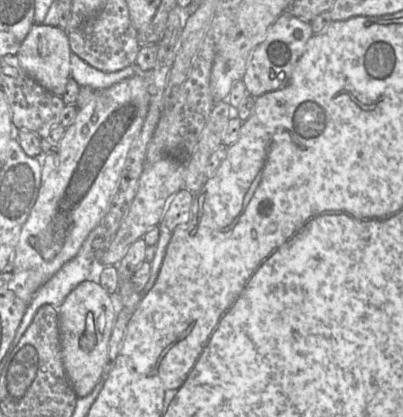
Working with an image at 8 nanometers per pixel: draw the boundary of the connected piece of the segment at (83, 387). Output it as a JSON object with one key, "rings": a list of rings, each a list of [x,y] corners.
{"rings":[[[83,281],[64,300],[59,311],[62,362],[78,398],[92,392],[109,362],[109,341],[120,307],[117,295],[110,295],[100,283]]]}

